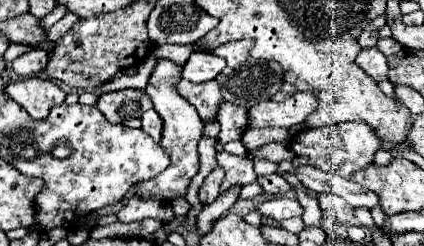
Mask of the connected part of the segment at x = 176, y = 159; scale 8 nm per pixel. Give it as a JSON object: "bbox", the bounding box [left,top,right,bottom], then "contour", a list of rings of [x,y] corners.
{"bbox":[136,60,204,202],"contour":[[[158,60],[158,66],[156,66],[152,78],[150,78],[150,84],[144,88],[146,94],[154,102],[154,110],[162,118],[162,138],[160,138],[158,144],[162,146],[164,152],[168,152],[170,164],[158,176],[154,176],[150,180],[144,180],[144,182],[138,182],[136,184],[136,194],[138,196],[148,194],[152,200],[162,200],[162,202],[172,202],[176,198],[186,196],[190,180],[198,174],[198,150],[196,150],[196,144],[198,144],[200,136],[204,134],[204,122],[200,120],[196,108],[192,104],[188,104],[176,92],[176,82],[182,78],[180,72],[182,72],[182,68],[176,66],[174,62]]]}

